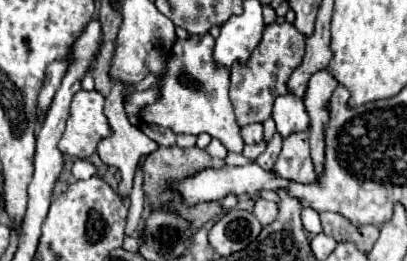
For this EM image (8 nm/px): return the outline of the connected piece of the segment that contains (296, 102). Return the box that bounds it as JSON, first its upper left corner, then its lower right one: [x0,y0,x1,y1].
[272,92,310,138]

